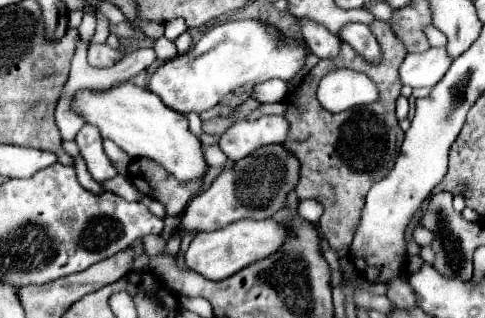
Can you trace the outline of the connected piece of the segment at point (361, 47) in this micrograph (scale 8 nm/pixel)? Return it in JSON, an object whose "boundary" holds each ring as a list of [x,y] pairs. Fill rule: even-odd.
{"boundary":[[[350,23],[342,29],[340,39],[344,39],[348,45],[356,49],[364,59],[376,63],[380,61],[380,47],[376,37],[372,37],[372,29],[366,27],[364,23]]]}

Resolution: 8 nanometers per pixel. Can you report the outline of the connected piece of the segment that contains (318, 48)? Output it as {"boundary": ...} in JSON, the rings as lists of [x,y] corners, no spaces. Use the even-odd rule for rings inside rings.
{"boundary":[[[300,19],[300,27],[302,27],[304,39],[314,55],[318,55],[320,59],[336,59],[336,55],[340,53],[338,37],[334,37],[324,25],[308,21],[308,19]]]}

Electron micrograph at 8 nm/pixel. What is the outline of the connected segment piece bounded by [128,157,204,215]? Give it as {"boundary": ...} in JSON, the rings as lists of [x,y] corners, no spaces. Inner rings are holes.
{"boundary":[[[134,159],[128,167],[130,181],[140,181],[142,185],[136,185],[138,191],[144,195],[160,201],[168,215],[180,215],[192,197],[196,197],[202,189],[202,181],[176,181],[162,165],[156,165],[152,159]]]}

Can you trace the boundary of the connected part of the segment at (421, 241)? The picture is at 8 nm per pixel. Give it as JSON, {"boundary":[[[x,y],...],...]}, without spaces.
{"boundary":[[[418,227],[418,229],[414,231],[414,241],[416,241],[418,245],[422,245],[422,247],[432,245],[432,241],[434,241],[434,233],[428,231],[426,227]]]}

